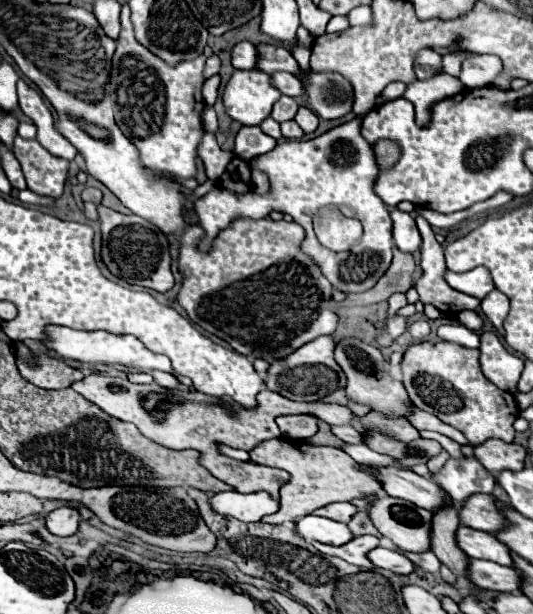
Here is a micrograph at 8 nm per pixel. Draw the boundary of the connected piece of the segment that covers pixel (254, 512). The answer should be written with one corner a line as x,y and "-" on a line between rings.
222,491
222,493
216,493
210,499
210,503
216,513
236,517
244,523
260,521
264,515
270,515
280,509
280,501
266,491
256,491
246,495
236,491

